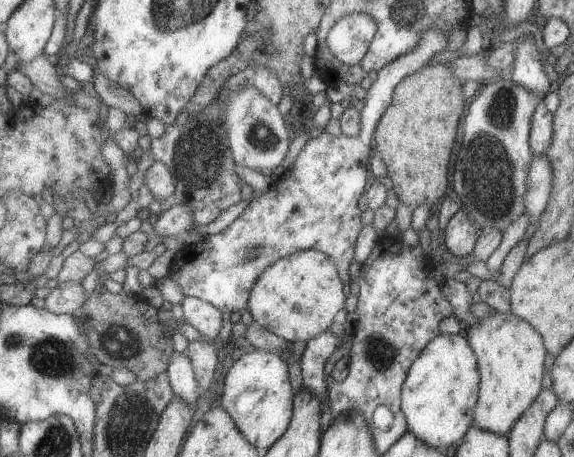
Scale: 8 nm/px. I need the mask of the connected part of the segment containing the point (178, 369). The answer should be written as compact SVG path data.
M172 350L167 372L174 396L178 396L194 409L202 391L196 381L192 362L187 358L186 353Z

